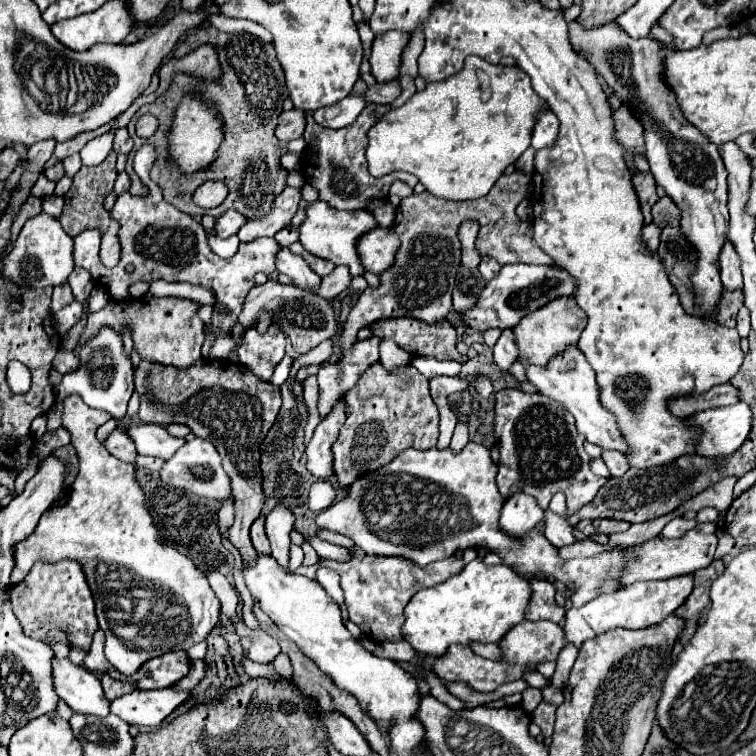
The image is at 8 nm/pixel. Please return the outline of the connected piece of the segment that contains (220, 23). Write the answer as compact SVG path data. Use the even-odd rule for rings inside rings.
M212 14L208 17L207 24L210 24L223 32L231 34L249 33L257 38L262 38L265 42L272 41L272 34L267 29L249 20Z

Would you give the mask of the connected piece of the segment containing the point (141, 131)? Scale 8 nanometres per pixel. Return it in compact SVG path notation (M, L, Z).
M145 114L145 116L141 116L139 118L139 122L137 122L137 134L139 136L151 136L153 132L157 130L157 118L155 116L149 116L149 114Z

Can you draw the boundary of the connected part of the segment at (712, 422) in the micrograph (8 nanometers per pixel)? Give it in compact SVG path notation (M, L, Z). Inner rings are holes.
M737 402L733 406L697 412L689 418L689 422L703 426L697 454L731 456L749 438L753 412L745 402Z

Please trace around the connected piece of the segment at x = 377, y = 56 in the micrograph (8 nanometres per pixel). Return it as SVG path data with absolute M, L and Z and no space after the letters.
M397 30L385 32L375 38L369 64L371 74L377 78L377 82L391 82L399 76L399 60L407 42L409 34Z

